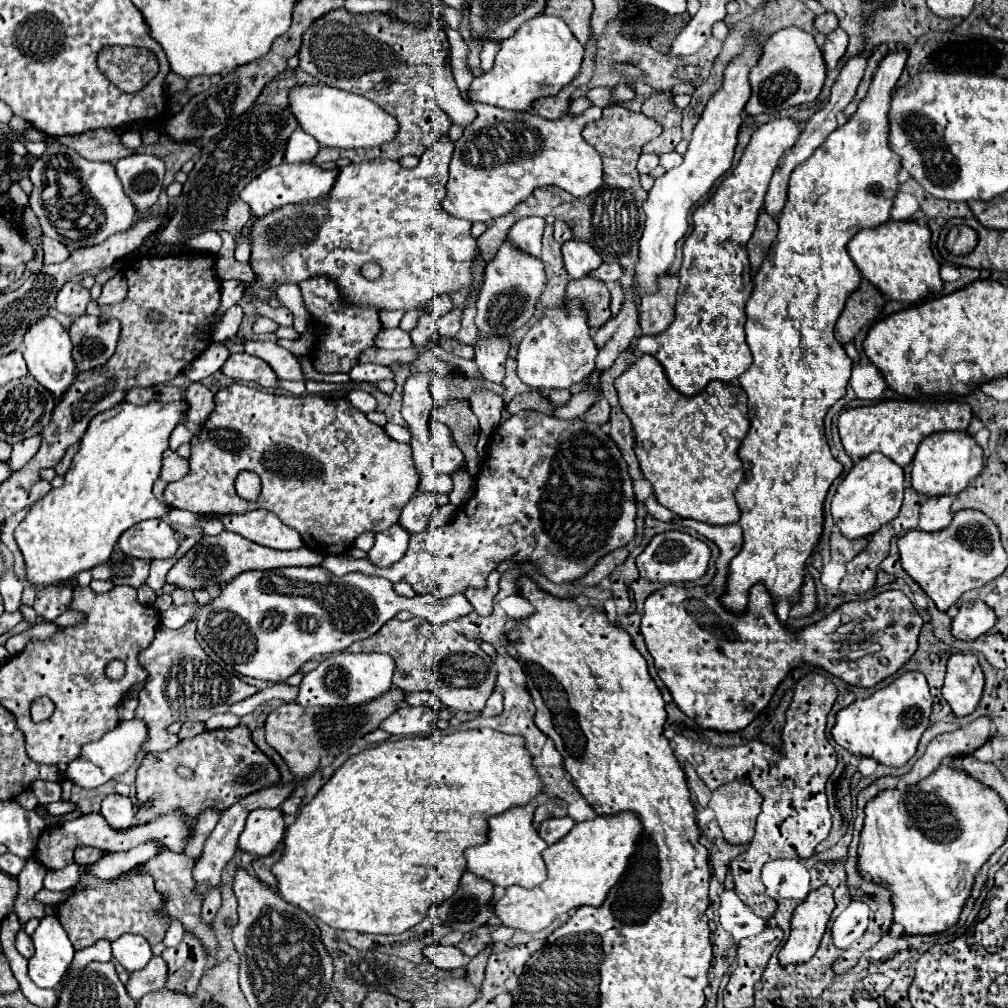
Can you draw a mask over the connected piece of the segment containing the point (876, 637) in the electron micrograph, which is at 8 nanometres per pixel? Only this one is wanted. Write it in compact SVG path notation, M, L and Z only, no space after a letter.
M739 524L719 526L721 556L717 560L717 576L711 582L713 592L699 592L699 588L685 588L673 584L673 586L665 586L653 592L645 600L641 634L645 638L649 654L655 660L657 674L663 680L663 684L669 688L679 710L687 714L689 718L693 718L701 728L709 728L717 732L743 730L769 704L779 682L799 664L819 666L851 686L873 688L883 678L895 674L915 653L923 619L913 608L911 600L901 590L889 590L871 600L843 602L837 610L827 614L823 620L807 628L801 628L797 634L797 632L791 632L777 618L771 592L763 584L755 584L753 590L749 592L747 612L741 616L739 614L735 616L733 612L723 608L721 598L727 586L729 562L739 554L741 546L743 546L743 534L741 534Z

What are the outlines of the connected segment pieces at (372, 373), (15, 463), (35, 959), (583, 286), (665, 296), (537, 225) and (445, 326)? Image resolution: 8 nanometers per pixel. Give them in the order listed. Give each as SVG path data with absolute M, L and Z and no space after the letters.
M355 364L349 370L349 376L353 380L365 380L365 382L375 382L375 380L385 380L385 378L393 378L391 370L387 366L379 366L379 364Z
M35 434L35 436L27 438L25 442L15 444L15 446L13 446L11 460L9 460L11 468L13 468L13 470L19 470L23 464L27 464L27 460L29 460L31 456L35 456L35 454L37 454L39 444L41 444L41 436L39 436L39 434Z
M57 916L41 920L33 934L35 954L29 960L29 978L39 988L57 988L73 960L73 946Z
M591 276L571 280L565 290L565 300L581 300L587 310L587 324L589 328L601 328L609 318L609 290L605 282L593 280Z
M663 276L661 292L657 292L653 296L645 296L645 300L641 300L643 312L639 312L639 324L641 324L643 334L655 336L669 328L669 324L673 322L673 316L675 316L677 288L679 288L677 276Z
M527 216L519 218L511 230L509 230L509 240L513 240L519 248L533 256L541 256L541 236L543 236L545 220L537 216Z
M455 308L449 314L445 314L439 320L439 334L441 336L453 336L455 338L455 334L457 334L457 330L461 326L461 314L463 314L463 308Z

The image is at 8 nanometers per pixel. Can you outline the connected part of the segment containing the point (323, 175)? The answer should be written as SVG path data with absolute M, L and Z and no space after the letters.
M281 162L279 166L267 168L257 178L253 178L241 190L241 200L249 204L249 208L255 216L265 216L265 212L271 212L273 208L281 208L285 204L303 204L303 202L313 202L317 198L323 198L325 194L329 194L331 186L335 182L335 176L337 176L337 168L335 170L323 170L315 164Z

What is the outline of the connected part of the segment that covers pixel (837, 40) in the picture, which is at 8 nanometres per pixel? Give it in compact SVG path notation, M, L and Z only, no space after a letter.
M837 28L827 36L825 46L823 46L823 60L829 70L833 70L837 66L839 58L845 54L845 50L847 50L847 32Z

